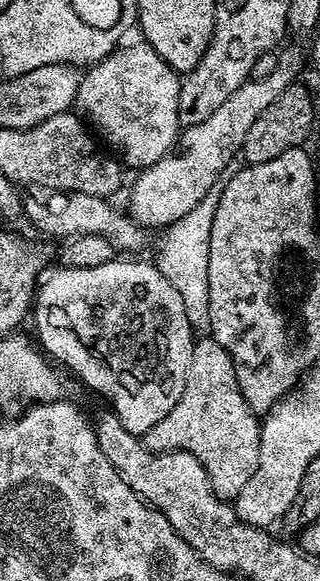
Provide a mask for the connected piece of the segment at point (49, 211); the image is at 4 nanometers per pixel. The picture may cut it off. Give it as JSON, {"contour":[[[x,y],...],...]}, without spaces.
{"contour":[[[55,190],[49,194],[46,202],[39,202],[33,198],[24,201],[24,215],[33,222],[41,232],[51,236],[72,238],[83,235],[103,235],[114,246],[117,252],[125,254],[139,254],[148,245],[152,245],[152,231],[136,223],[128,213],[121,211],[109,203],[106,197],[83,194],[82,191],[67,192]]]}

